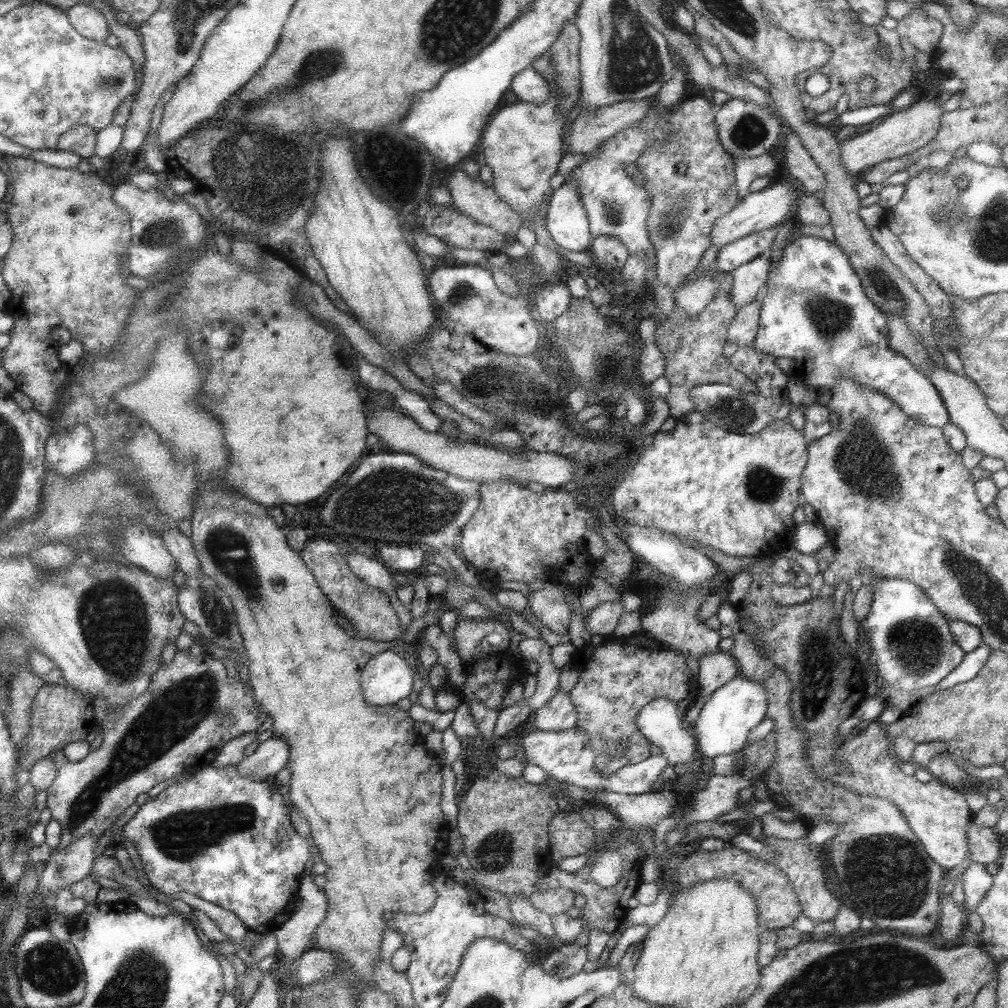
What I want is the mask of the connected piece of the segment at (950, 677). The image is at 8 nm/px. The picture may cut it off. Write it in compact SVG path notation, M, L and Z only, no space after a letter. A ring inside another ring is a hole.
M982 641L975 650L964 653L964 657L957 667L953 668L945 678L939 680L939 683L935 685L933 692L939 692L949 686L955 686L960 683L965 683L971 680L977 671L985 664L986 658L989 656L990 648L983 644Z

